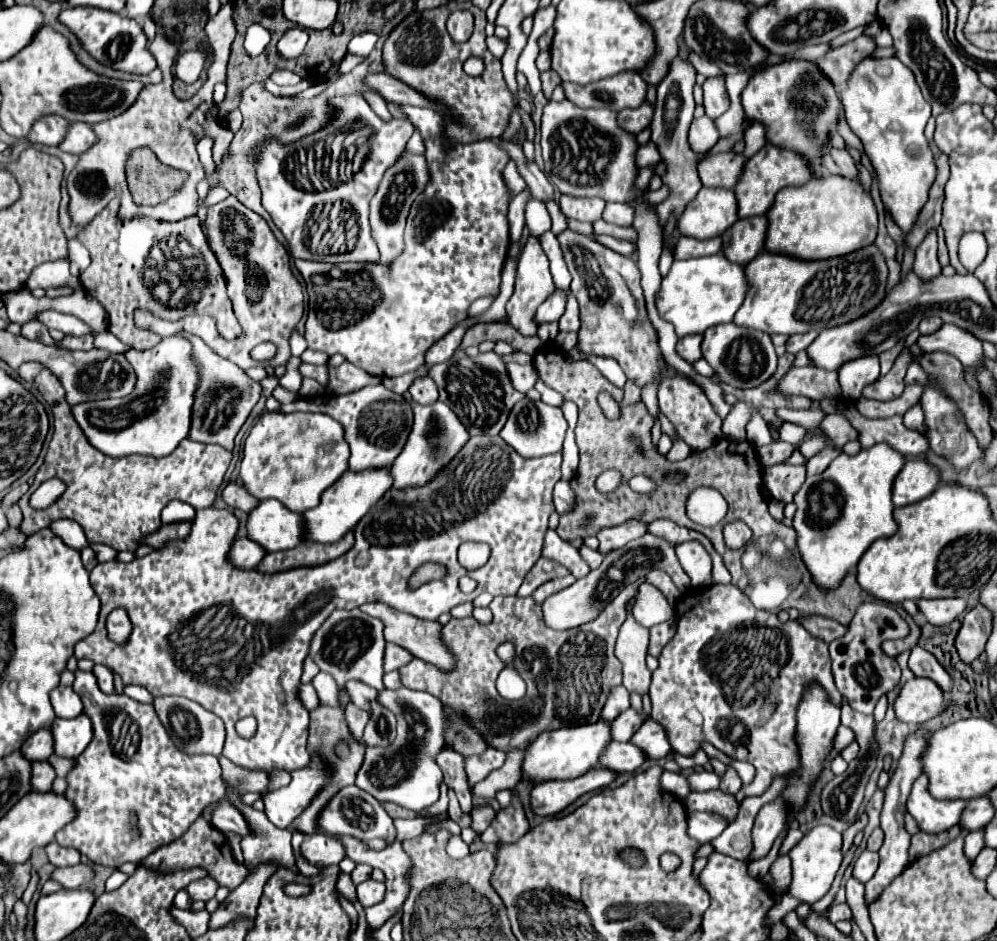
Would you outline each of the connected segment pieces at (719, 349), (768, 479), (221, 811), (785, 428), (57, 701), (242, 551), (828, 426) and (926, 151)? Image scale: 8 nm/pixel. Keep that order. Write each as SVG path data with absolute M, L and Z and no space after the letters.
M721 323L721 325L709 327L709 331L705 331L705 335L703 335L701 353L703 353L703 359L715 371L715 377L721 383L731 385L735 389L759 387L777 369L777 355L775 355L769 335L763 331L737 327L735 323L725 323L725 325Z
M773 465L765 467L765 487L769 489L771 497L783 503L793 503L793 495L805 481L805 465Z
M221 805L213 811L213 819L211 819L211 825L217 827L219 831L237 831L241 837L245 835L251 835L251 827L245 819L245 815L237 809L237 807L231 807L231 805Z
M784 422L778 429L780 440L793 445L798 444L806 434L805 428L795 423Z
M59 685L51 691L51 705L57 717L77 717L83 713L83 703L71 687Z
M243 537L243 539L237 539L229 549L229 563L233 563L233 567L241 567L243 571L255 569L257 563L263 559L263 555L265 555L263 547Z
M838 414L827 415L819 427L839 449L849 441L858 438L857 431L850 425L848 420Z
M861 59L851 71L845 91L839 93L845 107L845 119L851 131L861 139L877 177L879 191L893 221L907 233L917 213L927 201L929 187L935 181L935 161L923 129L931 117L931 107L923 99L915 75L899 59Z

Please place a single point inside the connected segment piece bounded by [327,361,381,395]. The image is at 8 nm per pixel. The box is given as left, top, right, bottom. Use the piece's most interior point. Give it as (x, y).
(345, 378)

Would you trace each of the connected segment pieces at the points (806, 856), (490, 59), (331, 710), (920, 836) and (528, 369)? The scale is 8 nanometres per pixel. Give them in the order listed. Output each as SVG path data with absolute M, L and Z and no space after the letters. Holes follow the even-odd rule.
M817 825L813 831L809 831L791 851L789 851L791 863L793 863L793 879L791 879L791 887L787 893L781 897L778 906L773 907L766 919L767 924L775 924L789 912L795 910L797 901L805 901L809 905L813 905L815 901L819 901L831 887L839 865L843 861L841 855L841 833L837 833L833 827L829 825Z
M451 1L451 3L447 3L447 5L441 5L441 7L435 7L435 9L427 9L427 11L415 11L415 13L411 13L401 25L397 25L395 29L393 29L393 33L389 35L389 39L387 39L387 43L385 43L385 47L383 47L383 63L385 63L385 69L387 69L387 73L389 75L393 75L393 77L397 77L397 79L401 79L401 81L405 81L407 85L411 85L411 87L415 87L417 91L421 91L421 93L425 93L425 95L429 95L431 99L439 99L441 103L445 103L445 105L449 105L451 107L451 111L453 111L453 115L457 115L457 117L461 117L461 125L457 125L457 123L449 123L447 119L445 119L445 123L447 123L447 135L449 135L449 139L453 139L453 141L459 141L459 143L469 143L469 141L479 141L479 139L485 139L485 137L499 137L499 135L503 135L505 133L505 129L507 129L507 125L509 125L509 119L511 119L511 113L513 113L513 95L511 95L511 91L509 91L509 87L507 87L507 83L505 83L505 79L503 79L503 73L501 73L501 61L497 59L497 57L493 57L491 53L489 53L489 49L487 49L487 45L485 45L485 23L487 23L487 19L485 19L485 11L481 11L479 7L475 7L473 3L457 3L457 1ZM455 9L469 9L471 13L473 13L473 17L475 17L475 29L473 29L473 35L471 35L471 39L469 41L465 41L465 43L457 43L457 41L453 41L451 39L451 35L447 33L447 29L445 29L445 21L447 21L447 17L451 15L451 11L455 11ZM469 57L481 57L483 61L485 61L485 71L479 75L479 77L469 77L465 71L463 71L463 63L465 63L465 59L469 59Z
M319 705L317 709L313 709L311 713L311 725L309 725L309 755L321 755L321 759L329 759L329 763L333 763L333 779L329 781L329 787L325 787L325 791L321 791L321 795L317 795L317 799L313 799L313 803L309 803L309 807L293 821L291 827L297 827L301 829L305 835L313 835L317 831L317 815L319 811L327 805L327 801L343 787L347 785L353 785L355 781L355 775L363 763L363 755L365 755L365 749L367 745L361 743L359 739L355 739L349 731L349 725L347 725L347 719L345 719L345 713L337 707L323 707Z
M959 825L947 829L945 833L937 833L937 835L927 835L927 833L917 833L911 837L911 847L909 847L909 859L915 861L917 857L923 857L935 849L945 847L947 843L951 843L955 839L955 835L959 833Z
M509 365L509 379L517 391L527 393L537 381L537 369L533 365Z

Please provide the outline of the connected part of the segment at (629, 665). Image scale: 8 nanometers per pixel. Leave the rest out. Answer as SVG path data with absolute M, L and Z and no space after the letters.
M629 613L615 646L615 655L623 663L623 685L629 691L639 691L639 695L647 693L652 678L645 661L649 643L647 633L649 631L633 619L633 613Z

